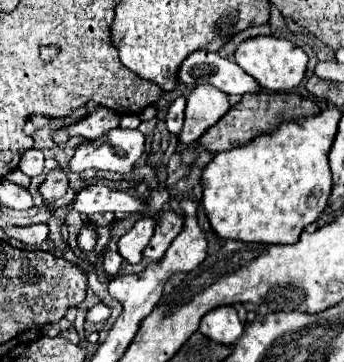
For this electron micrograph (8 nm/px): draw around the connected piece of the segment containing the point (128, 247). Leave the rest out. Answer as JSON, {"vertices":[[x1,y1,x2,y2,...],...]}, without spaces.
{"vertices":[[143,216,141,220,135,222,135,226,119,238,117,242,117,248,119,248,119,254,131,264,135,266,139,260,141,260,141,252,143,248,149,244,151,236,153,236,153,228,155,228,155,218,151,216]]}

